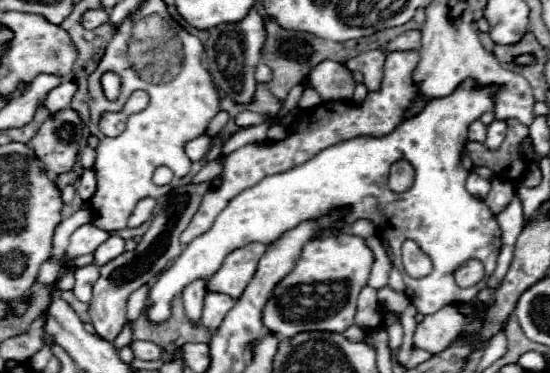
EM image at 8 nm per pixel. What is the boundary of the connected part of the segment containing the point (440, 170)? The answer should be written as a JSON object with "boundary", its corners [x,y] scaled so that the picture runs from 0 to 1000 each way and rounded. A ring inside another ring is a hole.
{"boundary":[[[847,214],[818,257],[782,268],[764,306],[738,316],[720,349],[695,370],[655,365],[618,381],[524,461],[484,472],[465,499],[440,509],[400,568],[385,611],[338,654],[331,681],[316,692],[313,708],[287,740],[269,783],[273,826],[265,831],[265,853],[280,869],[302,863],[313,842],[313,804],[356,745],[378,751],[385,735],[393,735],[422,670],[458,649],[476,649],[487,660],[549,590],[582,584],[615,552],[636,552],[636,568],[629,574],[633,601],[651,584],[669,584],[684,601],[687,633],[709,649],[720,681],[716,708],[731,735],[735,718],[727,665],[735,643],[760,649],[782,686],[789,708],[785,735],[771,745],[745,745],[735,735],[735,783],[764,842],[789,842],[811,815],[855,810],[884,767],[902,718],[913,622],[887,552],[876,536],[858,531],[844,499],[851,456],[840,450],[840,402],[847,386],[851,338],[880,300],[895,295],[898,247],[902,231],[869,236],[858,214]],[[724,429],[742,429],[756,456],[753,499],[735,520],[713,515],[702,493],[705,456],[713,434]],[[855,692],[869,692],[880,708],[884,740],[855,772],[836,772],[825,756],[822,729]]]}

